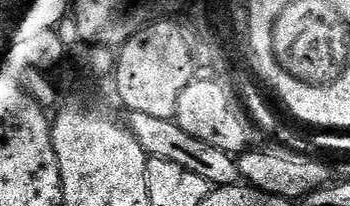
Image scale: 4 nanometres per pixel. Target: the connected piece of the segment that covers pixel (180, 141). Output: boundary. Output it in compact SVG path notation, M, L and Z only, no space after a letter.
M130 112L128 114L127 128L133 132L135 139L148 153L150 158L157 157L169 165L177 165L187 170L191 175L200 175L207 179L210 187L235 185L242 180L241 169L237 166L238 158L227 151L219 151L219 147L211 147L211 143L203 143L195 134L188 133L176 120L155 119L151 115Z

